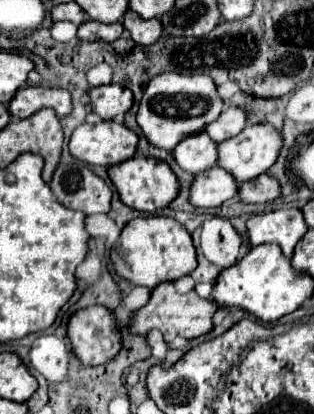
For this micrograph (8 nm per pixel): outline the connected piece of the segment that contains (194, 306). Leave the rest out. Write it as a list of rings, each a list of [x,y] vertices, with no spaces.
[[[168,281],[164,285],[158,285],[152,291],[150,301],[142,309],[136,311],[130,331],[134,335],[146,335],[150,329],[160,329],[168,343],[172,343],[176,337],[196,339],[196,337],[202,337],[202,335],[212,331],[212,315],[216,313],[216,309],[218,309],[216,301],[202,299],[196,291],[190,291],[190,293],[182,295],[182,293],[176,291],[174,283]]]

